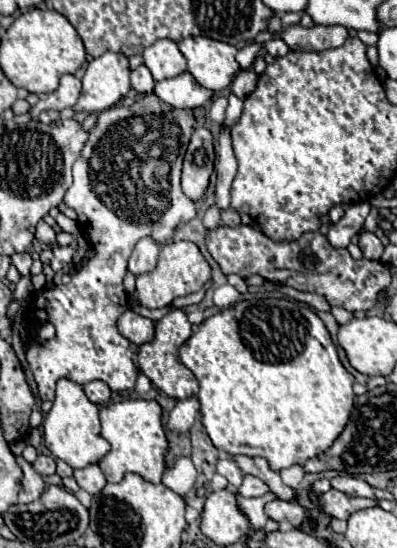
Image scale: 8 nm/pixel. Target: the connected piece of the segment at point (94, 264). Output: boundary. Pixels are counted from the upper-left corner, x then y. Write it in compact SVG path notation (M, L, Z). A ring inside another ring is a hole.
M151 93L151 95L143 95L141 101L135 101L131 107L121 107L121 105L117 105L117 107L111 107L111 109L101 111L99 117L97 117L95 127L89 131L89 139L87 139L87 143L85 143L85 147L83 147L79 159L73 163L73 185L67 189L63 203L69 205L69 207L73 207L73 209L77 211L77 215L79 215L77 221L79 221L81 227L85 227L85 233L87 233L87 237L89 237L89 241L91 241L91 245L93 245L93 249L95 249L95 255L71 277L71 283L42 289L37 293L38 295L35 297L35 301L31 301L31 305L29 305L29 321L31 321L31 323L45 323L45 321L51 321L51 323L57 327L57 335L55 335L53 339L49 339L49 341L39 341L39 339L37 339L35 343L31 343L31 347L27 347L27 361L29 361L31 371L33 371L33 377L35 377L35 381L37 381L37 391L39 391L41 401L53 401L53 397L55 397L55 383L57 383L59 377L69 377L71 381L75 381L75 383L79 383L79 385L85 385L85 383L89 383L89 381L93 381L93 379L101 379L101 381L109 383L111 391L131 391L131 389L135 387L135 379L137 379L137 367L135 367L135 363L133 363L133 347L135 347L135 345L133 345L131 341L127 341L125 337L121 337L121 333L117 331L117 317L119 317L119 315L127 309L127 305L129 305L127 293L125 293L121 281L123 281L123 275L125 275L125 269L127 269L127 259L129 259L129 255L131 255L135 243L137 243L141 237L153 237L153 239L159 241L159 243L169 243L171 237L173 237L175 227L177 227L181 221L183 221L183 223L185 223L185 221L191 221L191 219L195 217L195 213L197 213L197 211L195 211L195 203L189 201L189 199L183 195L183 191L181 191L181 181L179 181L179 179L181 179L181 163L183 163L183 155L185 155L185 151L187 151L187 145L189 145L189 137L191 137L193 125L195 125L193 109L175 109L175 107L163 103L157 95Z

